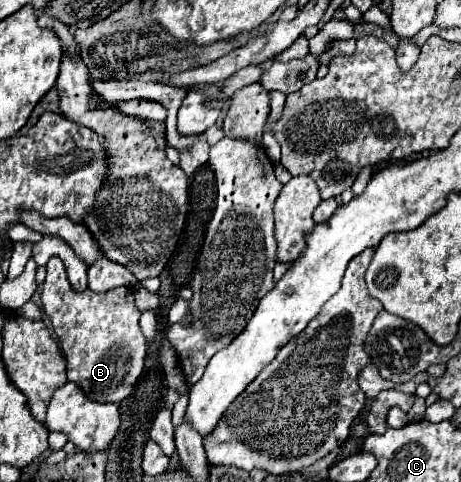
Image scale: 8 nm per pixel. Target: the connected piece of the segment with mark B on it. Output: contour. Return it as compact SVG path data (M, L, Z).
M51 257L47 263L45 283L41 285L41 303L59 337L67 361L67 379L75 383L91 401L123 401L137 383L147 355L139 327L141 311L135 307L133 289L117 287L105 293L85 289L75 293L67 281L65 269L61 267L61 259Z

